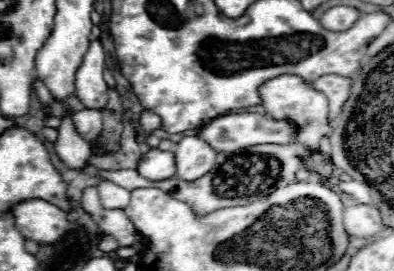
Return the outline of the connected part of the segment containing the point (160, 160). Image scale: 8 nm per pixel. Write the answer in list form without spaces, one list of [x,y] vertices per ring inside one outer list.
[[[150,148],[140,164],[138,164],[138,172],[154,182],[160,180],[168,180],[172,176],[176,176],[176,162],[174,162],[174,154],[172,152],[164,152],[160,148]]]

